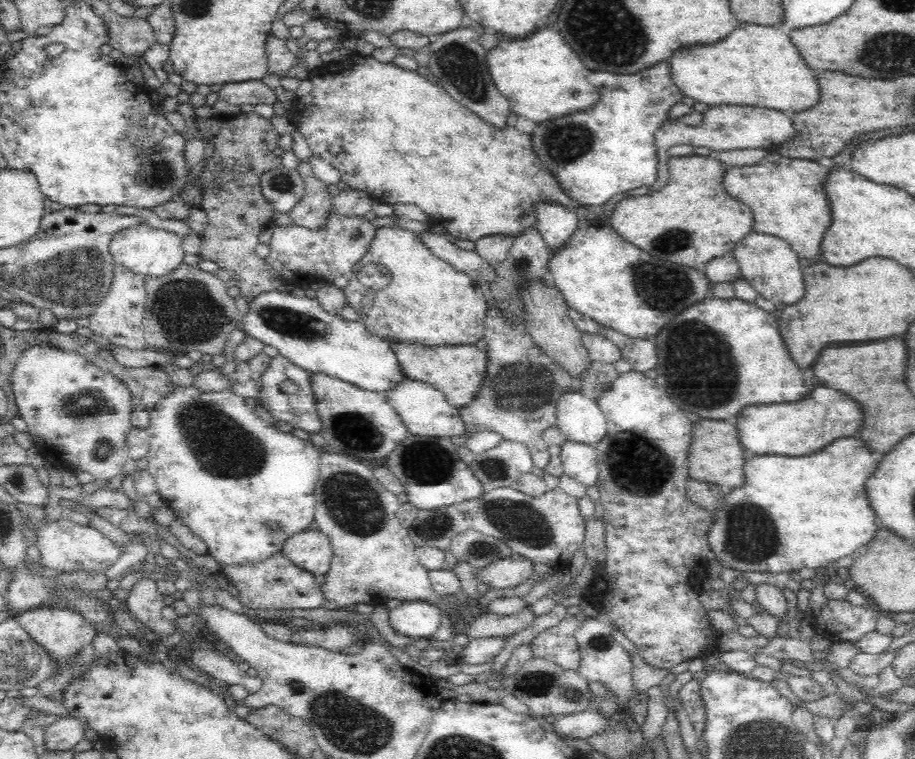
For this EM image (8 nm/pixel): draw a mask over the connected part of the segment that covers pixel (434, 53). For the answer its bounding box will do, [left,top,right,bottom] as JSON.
[424,26,511,129]

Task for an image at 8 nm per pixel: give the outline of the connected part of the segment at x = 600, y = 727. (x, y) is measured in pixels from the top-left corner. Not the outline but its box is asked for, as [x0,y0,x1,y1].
[551,709,611,739]

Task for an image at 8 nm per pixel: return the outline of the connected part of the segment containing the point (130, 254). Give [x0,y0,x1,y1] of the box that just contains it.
[109,223,183,276]

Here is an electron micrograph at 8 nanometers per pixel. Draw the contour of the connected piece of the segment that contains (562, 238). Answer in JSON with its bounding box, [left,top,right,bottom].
[534,201,578,250]

